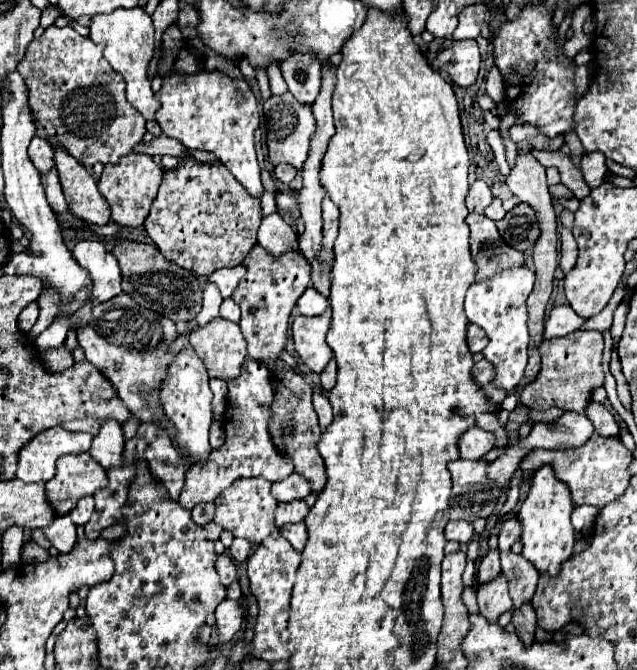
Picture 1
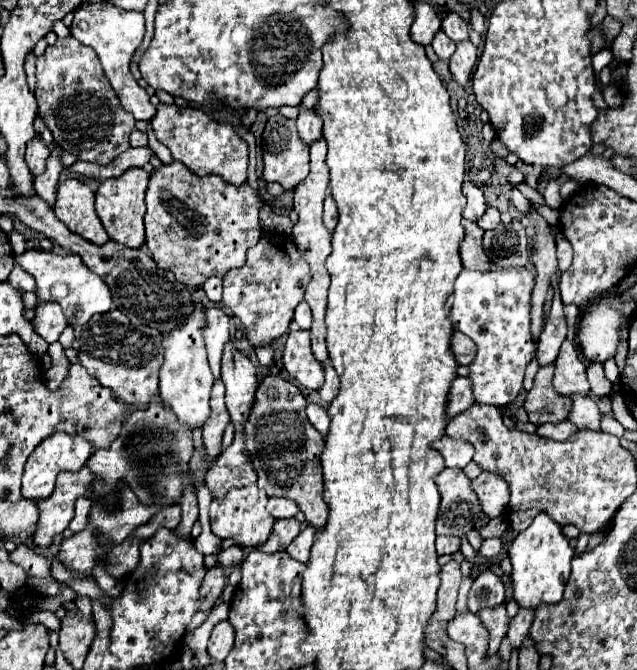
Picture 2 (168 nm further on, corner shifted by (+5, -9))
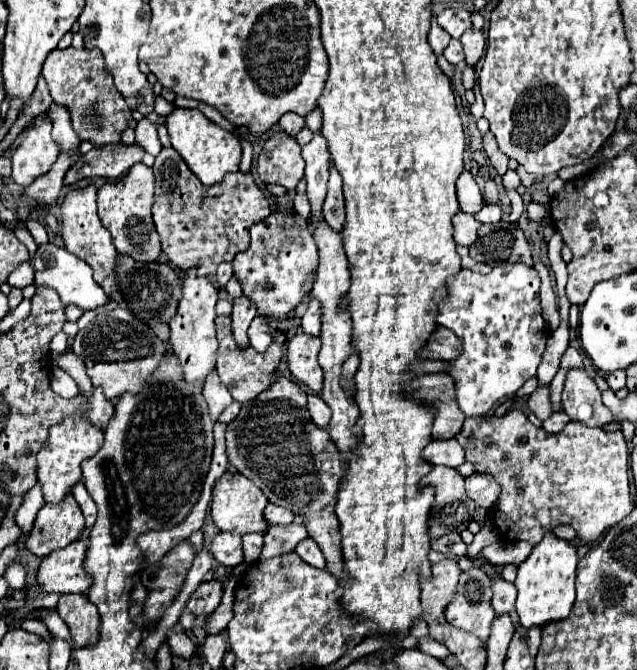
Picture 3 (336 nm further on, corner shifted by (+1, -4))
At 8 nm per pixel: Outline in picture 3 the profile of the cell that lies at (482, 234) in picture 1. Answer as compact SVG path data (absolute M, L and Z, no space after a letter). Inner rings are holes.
M457 213L453 217L453 227L455 227L455 241L463 247L471 247L477 239L477 229L481 227L479 221L475 221L473 215L467 213Z

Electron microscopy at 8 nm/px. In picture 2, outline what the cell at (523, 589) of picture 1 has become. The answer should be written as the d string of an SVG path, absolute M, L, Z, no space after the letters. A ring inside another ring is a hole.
M519 608L519 614L511 620L509 632L507 632L507 638L515 650L519 650L521 644L529 638L531 622L533 622L533 612L527 608Z

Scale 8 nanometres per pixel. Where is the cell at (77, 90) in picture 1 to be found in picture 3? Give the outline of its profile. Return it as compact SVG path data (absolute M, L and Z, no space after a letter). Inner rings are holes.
M55 49L43 63L43 77L51 91L53 103L67 107L71 125L81 141L91 141L97 149L121 141L129 125L131 109L113 85L113 77L103 63L103 53L95 49Z

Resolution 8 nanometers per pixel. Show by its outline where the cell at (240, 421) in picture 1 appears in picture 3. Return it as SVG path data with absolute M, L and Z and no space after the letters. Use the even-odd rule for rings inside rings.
M241 297L241 299L235 301L233 313L231 313L231 331L233 331L235 343L237 343L237 347L241 351L245 351L247 345L249 345L247 327L251 325L255 315L257 315L257 309L255 309L255 305L247 297Z

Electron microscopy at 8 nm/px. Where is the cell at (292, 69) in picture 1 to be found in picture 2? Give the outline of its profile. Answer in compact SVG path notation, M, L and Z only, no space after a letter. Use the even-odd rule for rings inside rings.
M299 106L297 128L299 128L301 140L303 140L307 146L315 144L315 140L321 138L321 120L319 120L319 116L315 116L313 110L303 110L303 108Z

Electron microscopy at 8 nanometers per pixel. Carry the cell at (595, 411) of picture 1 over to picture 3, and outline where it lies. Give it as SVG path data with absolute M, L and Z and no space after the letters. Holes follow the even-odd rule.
M571 369L563 389L563 411L569 419L589 427L603 427L613 421L609 409L601 403L601 391L585 369Z

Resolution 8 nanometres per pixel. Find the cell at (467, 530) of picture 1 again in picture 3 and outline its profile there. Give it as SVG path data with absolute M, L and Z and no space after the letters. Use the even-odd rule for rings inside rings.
M449 533L439 539L431 541L433 551L441 551L447 557L465 557L467 555L467 545L461 541L459 533Z

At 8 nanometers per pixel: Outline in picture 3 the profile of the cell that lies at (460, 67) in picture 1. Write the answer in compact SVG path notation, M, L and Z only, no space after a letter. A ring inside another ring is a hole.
M479 29L465 31L461 35L461 43L463 43L463 49L465 49L465 63L473 67L481 59L481 55L485 51L485 35L483 35L483 31L479 31Z

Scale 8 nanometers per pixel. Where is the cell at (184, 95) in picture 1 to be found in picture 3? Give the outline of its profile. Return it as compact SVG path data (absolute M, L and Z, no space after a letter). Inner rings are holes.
M175 107L167 117L165 125L173 143L173 149L185 159L189 169L197 175L203 185L213 185L223 179L225 173L239 171L241 163L241 143L235 135L227 133L213 121L209 121L199 109L179 109Z

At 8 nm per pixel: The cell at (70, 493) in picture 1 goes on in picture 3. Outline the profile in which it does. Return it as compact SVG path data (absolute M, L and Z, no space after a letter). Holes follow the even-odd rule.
M67 493L59 505L41 507L35 519L35 527L27 537L27 549L39 557L49 555L55 549L61 549L79 537L79 531L85 527L83 513L75 503L73 495Z

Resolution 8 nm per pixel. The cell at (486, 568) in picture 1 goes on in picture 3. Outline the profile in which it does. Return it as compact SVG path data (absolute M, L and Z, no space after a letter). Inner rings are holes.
M495 577L491 579L491 591L493 591L493 597L491 597L491 607L495 609L495 613L509 613L513 607L515 607L515 597L517 597L517 589L513 583L501 579L501 577Z

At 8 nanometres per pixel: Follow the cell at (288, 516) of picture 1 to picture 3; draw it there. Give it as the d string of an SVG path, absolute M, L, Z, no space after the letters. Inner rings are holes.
M291 523L283 527L269 527L269 531L263 537L265 537L265 543L261 547L259 559L269 559L269 557L277 557L293 551L297 543L307 537L307 529L303 525Z

